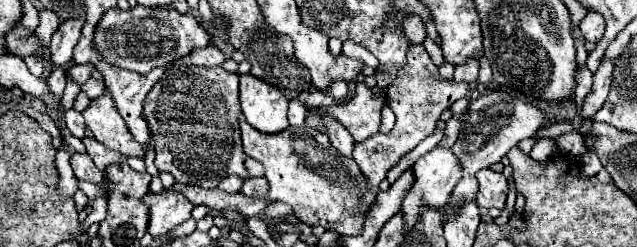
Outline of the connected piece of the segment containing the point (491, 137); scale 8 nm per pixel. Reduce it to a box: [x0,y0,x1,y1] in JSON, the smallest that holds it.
[452,90,552,206]

